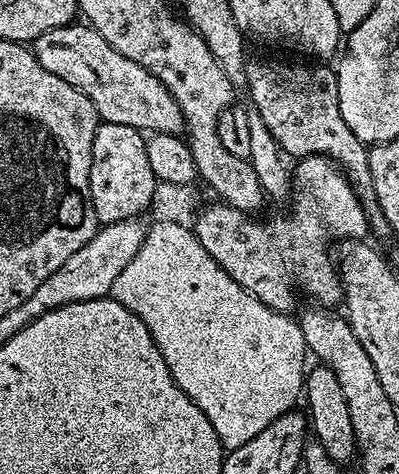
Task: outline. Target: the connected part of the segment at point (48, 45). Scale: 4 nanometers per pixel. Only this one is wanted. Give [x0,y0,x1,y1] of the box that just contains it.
[34,23,185,135]

